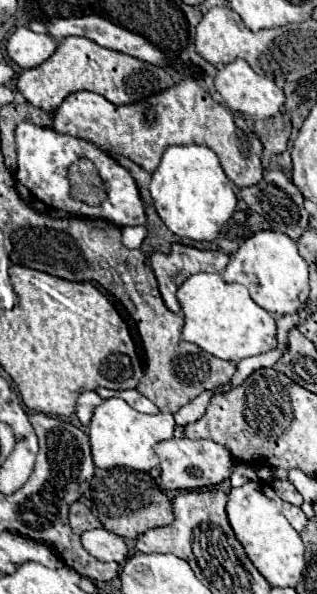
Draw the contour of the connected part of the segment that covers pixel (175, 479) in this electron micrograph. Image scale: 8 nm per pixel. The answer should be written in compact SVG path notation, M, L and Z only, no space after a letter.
M188 437L182 439L166 439L154 445L154 451L160 459L160 469L162 469L162 489L166 491L194 491L194 489L204 489L204 487L216 487L222 481L230 479L232 471L240 465L240 461L222 445L214 441L192 441Z

